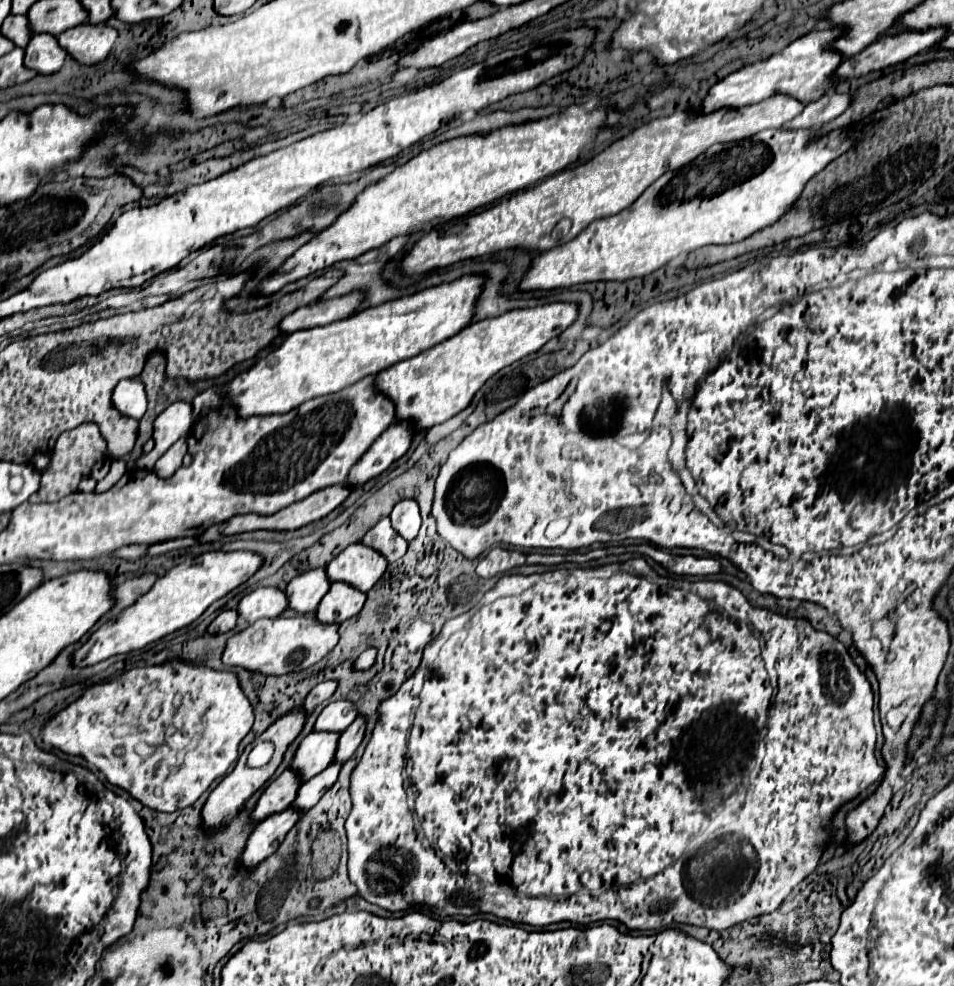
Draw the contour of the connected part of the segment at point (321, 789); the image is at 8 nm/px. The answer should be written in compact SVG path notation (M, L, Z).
M332 762L324 772L316 774L316 776L310 778L310 780L306 780L306 782L302 784L302 788L298 790L298 796L296 796L296 800L294 800L292 806L298 808L298 810L308 810L308 808L312 808L314 804L318 804L318 800L326 794L326 790L338 780L340 768L342 768L342 764Z

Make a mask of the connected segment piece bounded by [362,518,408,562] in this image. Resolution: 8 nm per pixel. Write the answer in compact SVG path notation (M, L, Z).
M382 518L376 526L372 526L362 542L384 554L388 562L400 560L408 548L408 542L396 530L392 530L390 518Z

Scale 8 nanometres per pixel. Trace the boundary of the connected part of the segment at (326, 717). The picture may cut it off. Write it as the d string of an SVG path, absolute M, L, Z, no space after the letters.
M338 700L330 702L318 716L314 730L324 730L324 732L344 732L354 718L358 716L356 706L350 700Z

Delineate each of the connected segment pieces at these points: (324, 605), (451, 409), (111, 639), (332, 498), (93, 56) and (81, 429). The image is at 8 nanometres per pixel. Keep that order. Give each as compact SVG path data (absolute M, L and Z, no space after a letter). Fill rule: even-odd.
M332 582L328 594L322 598L316 618L326 624L342 624L356 616L364 606L366 594L346 586L346 582Z
M554 302L536 308L510 310L502 316L474 322L454 338L376 374L376 390L394 402L396 422L408 422L414 432L428 430L462 412L482 384L498 370L540 350L548 340L560 336L560 332L574 322L576 314L576 304Z
M206 552L196 558L188 558L174 566L154 586L142 594L130 608L122 610L118 616L102 624L86 644L82 644L72 654L72 664L78 668L98 664L110 656L126 654L146 644L160 640L162 636L180 630L194 622L212 602L226 596L230 590L246 582L262 566L262 556L252 552Z
M330 486L270 516L246 514L246 516L230 518L228 522L224 522L222 534L232 536L252 530L296 530L330 514L336 506L340 506L346 500L348 494L350 494L348 486Z
M84 22L62 32L58 36L58 42L76 62L90 66L102 62L110 54L116 36L116 30L106 24Z
M82 424L74 430L68 430L64 432L58 442L56 442L56 448L54 448L54 454L52 454L52 462L48 466L46 472L42 472L42 482L40 482L40 490L34 492L30 496L30 502L32 504L38 504L38 502L56 502L58 498L64 498L66 494L72 494L78 486L78 482L84 478L84 476L90 476L90 470L96 462L104 460L106 456L106 440L102 438L100 430L96 424Z

